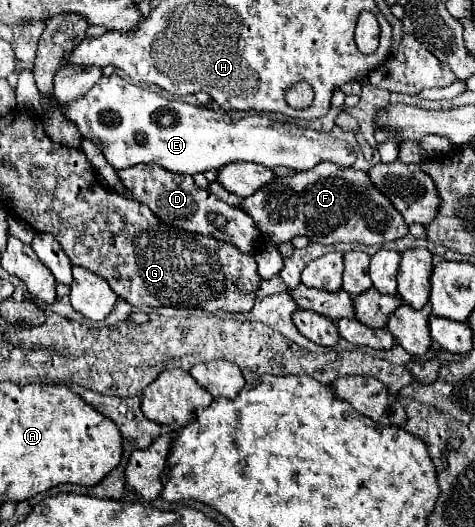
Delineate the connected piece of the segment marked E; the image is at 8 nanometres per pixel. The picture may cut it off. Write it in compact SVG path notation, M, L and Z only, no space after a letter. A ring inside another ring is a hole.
M112 74L108 78L100 78L82 98L76 102L70 100L62 108L62 114L70 124L74 124L80 132L82 138L92 140L98 150L104 154L108 164L112 164L116 170L128 168L134 164L158 164L170 172L178 174L198 174L204 170L218 170L220 166L236 160L246 160L246 162L256 162L268 168L284 166L290 170L310 170L312 166L320 162L334 162L340 168L350 168L356 162L356 150L340 138L314 132L310 128L300 128L296 122L290 120L276 120L270 116L242 116L234 118L224 110L210 110L202 106L192 106L180 100L170 100L164 98L148 88L138 88L130 84L128 80L120 78L118 74Z

